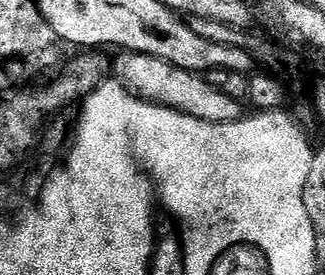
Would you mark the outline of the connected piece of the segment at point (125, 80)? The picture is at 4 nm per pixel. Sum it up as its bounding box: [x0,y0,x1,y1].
[112,51,243,124]

